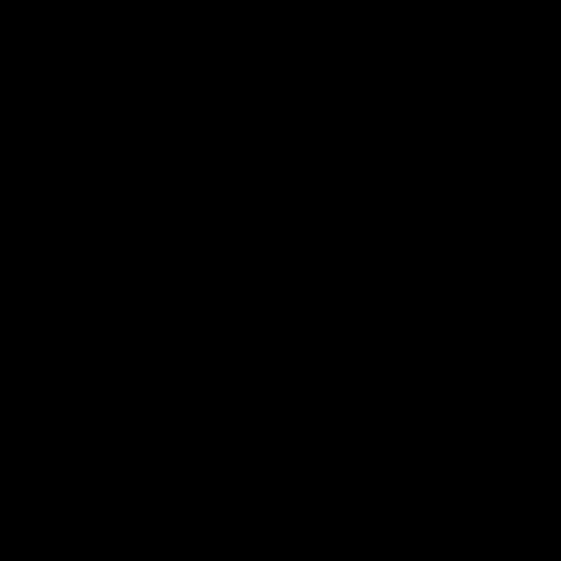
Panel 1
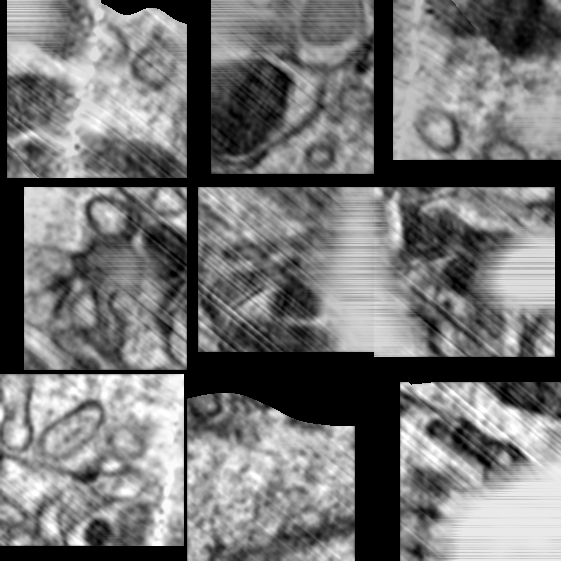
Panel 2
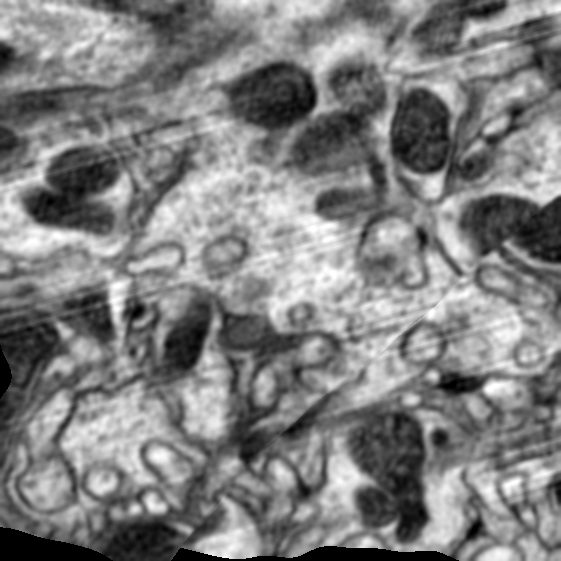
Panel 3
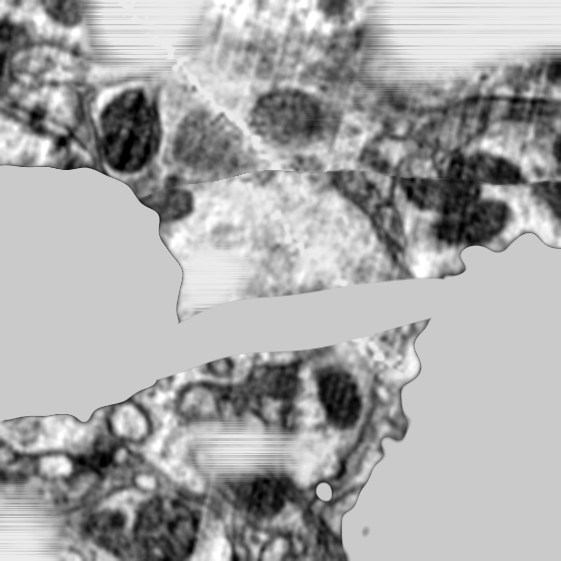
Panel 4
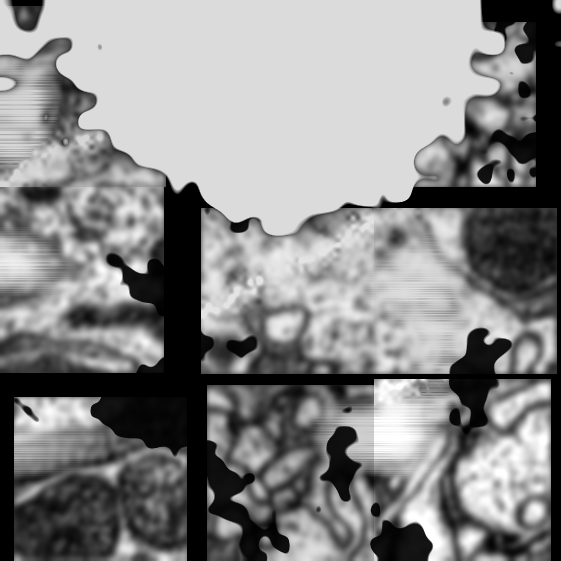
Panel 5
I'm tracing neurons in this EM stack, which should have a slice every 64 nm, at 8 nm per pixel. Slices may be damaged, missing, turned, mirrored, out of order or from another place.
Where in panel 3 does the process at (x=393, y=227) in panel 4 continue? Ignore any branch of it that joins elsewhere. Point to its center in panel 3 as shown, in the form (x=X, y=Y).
(x=140, y=199)

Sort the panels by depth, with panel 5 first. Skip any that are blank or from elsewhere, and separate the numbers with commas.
5, 2, 3, 4

